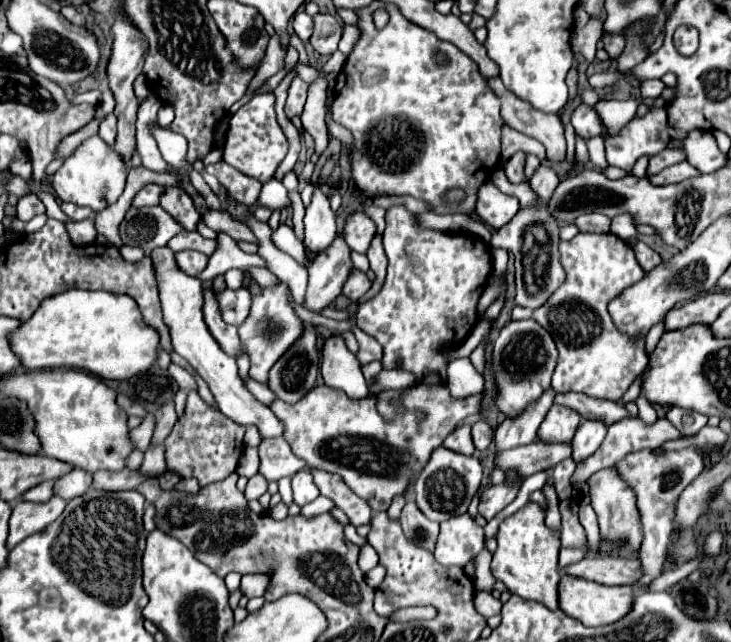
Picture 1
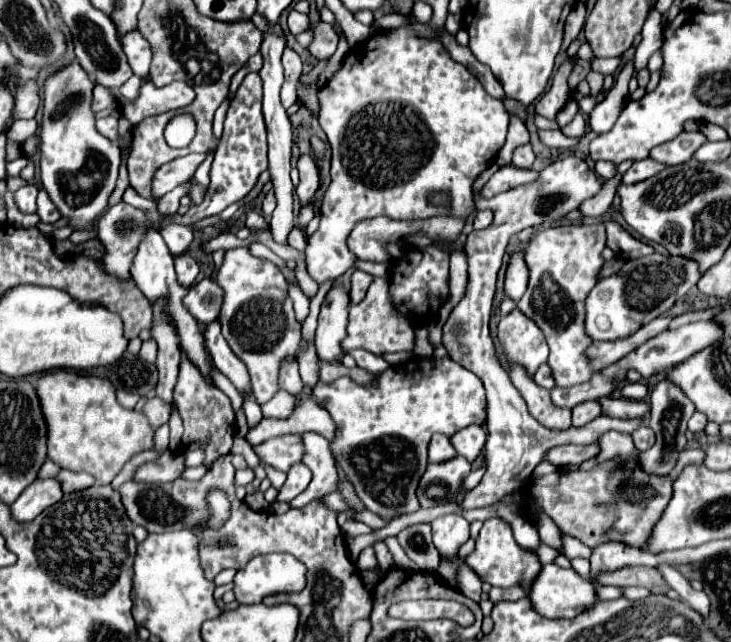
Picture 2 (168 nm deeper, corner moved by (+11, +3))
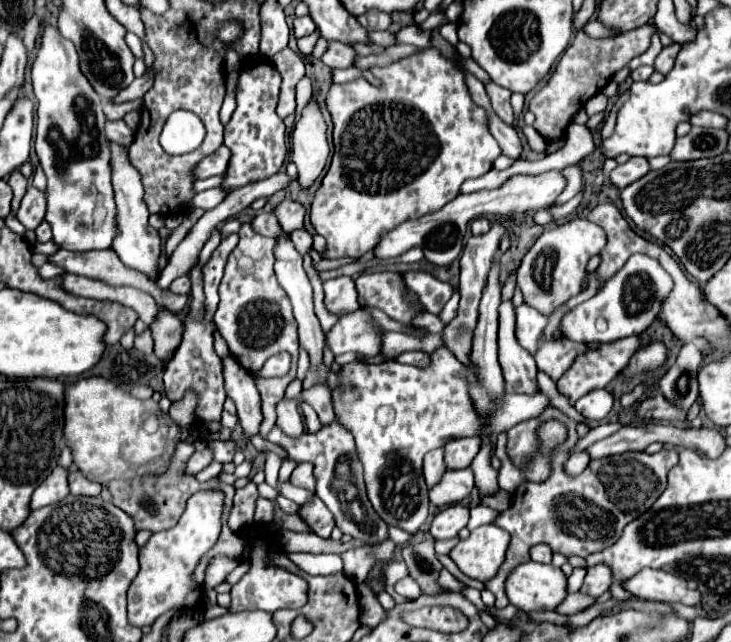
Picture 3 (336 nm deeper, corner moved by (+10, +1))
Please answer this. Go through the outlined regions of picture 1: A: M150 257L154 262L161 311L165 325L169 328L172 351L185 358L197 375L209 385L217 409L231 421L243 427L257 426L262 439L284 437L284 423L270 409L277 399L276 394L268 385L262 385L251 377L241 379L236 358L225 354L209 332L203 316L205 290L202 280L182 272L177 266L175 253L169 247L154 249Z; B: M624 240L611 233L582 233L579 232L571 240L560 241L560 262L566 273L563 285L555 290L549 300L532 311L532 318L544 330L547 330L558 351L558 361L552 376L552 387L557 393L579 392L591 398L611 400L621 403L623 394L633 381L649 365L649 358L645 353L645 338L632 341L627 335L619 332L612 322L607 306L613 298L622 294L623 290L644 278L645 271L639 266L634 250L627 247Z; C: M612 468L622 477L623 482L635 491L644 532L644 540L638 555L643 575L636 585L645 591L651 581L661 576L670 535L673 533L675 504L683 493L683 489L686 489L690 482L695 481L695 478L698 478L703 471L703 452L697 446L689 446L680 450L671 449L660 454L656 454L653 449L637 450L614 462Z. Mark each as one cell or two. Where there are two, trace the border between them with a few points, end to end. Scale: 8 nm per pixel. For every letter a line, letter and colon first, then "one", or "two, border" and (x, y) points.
A: two, border (244, 379), (244, 385), (262, 403), (269, 407)
B: one
C: one

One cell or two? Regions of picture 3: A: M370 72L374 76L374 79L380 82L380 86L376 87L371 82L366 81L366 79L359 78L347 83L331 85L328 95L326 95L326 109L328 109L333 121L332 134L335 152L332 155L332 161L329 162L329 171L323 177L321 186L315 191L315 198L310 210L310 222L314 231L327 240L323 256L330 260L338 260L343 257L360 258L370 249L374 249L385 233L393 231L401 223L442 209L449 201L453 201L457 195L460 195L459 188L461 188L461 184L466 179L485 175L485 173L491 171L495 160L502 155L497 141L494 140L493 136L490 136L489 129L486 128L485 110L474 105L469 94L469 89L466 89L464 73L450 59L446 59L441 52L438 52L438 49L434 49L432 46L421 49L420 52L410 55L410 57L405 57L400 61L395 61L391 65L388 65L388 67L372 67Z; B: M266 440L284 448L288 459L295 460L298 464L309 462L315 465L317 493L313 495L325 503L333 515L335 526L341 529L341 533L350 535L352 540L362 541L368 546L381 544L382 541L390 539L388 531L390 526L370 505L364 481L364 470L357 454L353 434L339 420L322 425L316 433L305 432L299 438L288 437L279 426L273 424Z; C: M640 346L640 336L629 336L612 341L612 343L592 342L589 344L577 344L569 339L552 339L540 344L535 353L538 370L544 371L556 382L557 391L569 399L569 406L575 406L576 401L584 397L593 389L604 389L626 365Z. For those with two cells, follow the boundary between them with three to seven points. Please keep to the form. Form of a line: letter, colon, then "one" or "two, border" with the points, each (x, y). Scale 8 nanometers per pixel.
A: one
B: one
C: two, border (601, 344), (579, 354), (556, 382)

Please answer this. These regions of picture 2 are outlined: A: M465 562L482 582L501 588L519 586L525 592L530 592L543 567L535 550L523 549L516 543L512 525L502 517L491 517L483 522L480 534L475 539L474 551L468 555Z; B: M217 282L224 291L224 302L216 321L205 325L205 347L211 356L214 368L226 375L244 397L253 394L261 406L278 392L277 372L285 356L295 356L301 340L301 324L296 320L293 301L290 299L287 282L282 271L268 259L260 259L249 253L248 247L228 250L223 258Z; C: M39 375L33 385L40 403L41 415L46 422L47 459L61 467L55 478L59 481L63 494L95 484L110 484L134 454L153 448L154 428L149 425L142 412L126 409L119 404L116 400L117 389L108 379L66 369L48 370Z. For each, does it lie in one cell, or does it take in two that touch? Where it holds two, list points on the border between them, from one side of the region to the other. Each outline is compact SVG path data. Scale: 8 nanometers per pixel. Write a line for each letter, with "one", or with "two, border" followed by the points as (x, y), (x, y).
A: one
B: two, border (218, 320), (223, 338), (247, 371), (251, 393)
C: two, border (61, 469), (66, 468), (72, 471), (87, 472), (95, 483)

